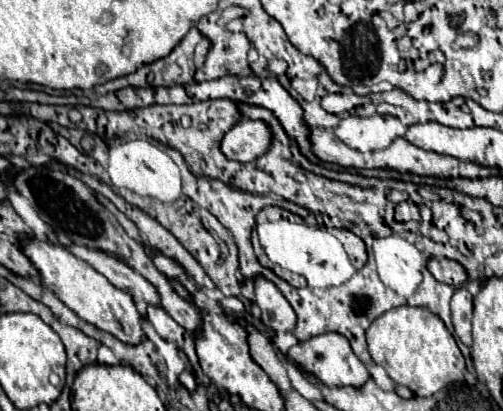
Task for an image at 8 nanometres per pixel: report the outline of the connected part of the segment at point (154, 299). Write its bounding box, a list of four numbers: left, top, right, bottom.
[70,246,160,306]

